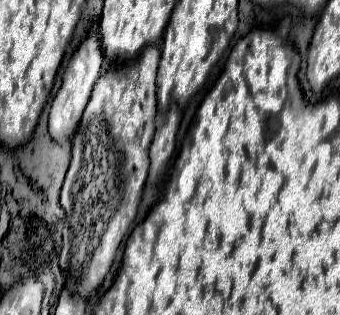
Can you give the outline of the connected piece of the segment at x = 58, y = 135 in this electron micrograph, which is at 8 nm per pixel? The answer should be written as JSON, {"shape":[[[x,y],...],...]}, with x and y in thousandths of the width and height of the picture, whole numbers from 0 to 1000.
{"shape":[[[268,92],[262,111],[244,124],[244,137],[232,143],[232,156],[221,162],[221,175],[209,181],[197,219],[185,225],[185,263],[179,263],[179,283],[174,295],[162,302],[156,314],[156,333],[150,333],[150,352],[144,352],[144,422],[162,448],[191,448],[197,435],[209,435],[226,410],[226,390],[244,365],[244,346],[262,321],[262,302],[268,302],[268,283],[274,283],[274,263],[285,257],[291,244],[291,225],[297,225],[297,206],[303,206],[303,156],[291,143],[291,105],[285,92]]]}

